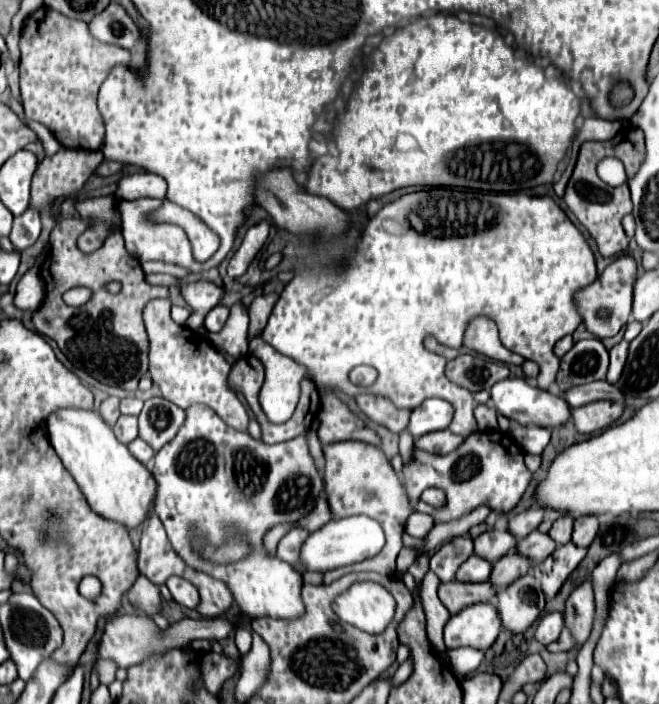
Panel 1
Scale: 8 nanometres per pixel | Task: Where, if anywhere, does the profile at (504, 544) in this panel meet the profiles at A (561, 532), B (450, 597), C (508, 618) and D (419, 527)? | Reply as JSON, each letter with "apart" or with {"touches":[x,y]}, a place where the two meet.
{"A":"apart","B":"apart","C":"apart","D":"apart"}

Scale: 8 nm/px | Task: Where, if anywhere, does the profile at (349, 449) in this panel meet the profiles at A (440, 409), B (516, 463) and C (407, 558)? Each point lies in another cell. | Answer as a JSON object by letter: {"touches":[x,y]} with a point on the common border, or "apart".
{"A":"apart","B":{"touches":[406,491]},"C":{"touches":[396,558]}}

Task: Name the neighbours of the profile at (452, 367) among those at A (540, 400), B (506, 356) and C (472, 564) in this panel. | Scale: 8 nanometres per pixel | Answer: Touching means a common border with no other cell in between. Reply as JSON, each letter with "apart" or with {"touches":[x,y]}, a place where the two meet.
{"A":{"touches":[497,382]},"B":{"touches":[487,357]},"C":"apart"}

